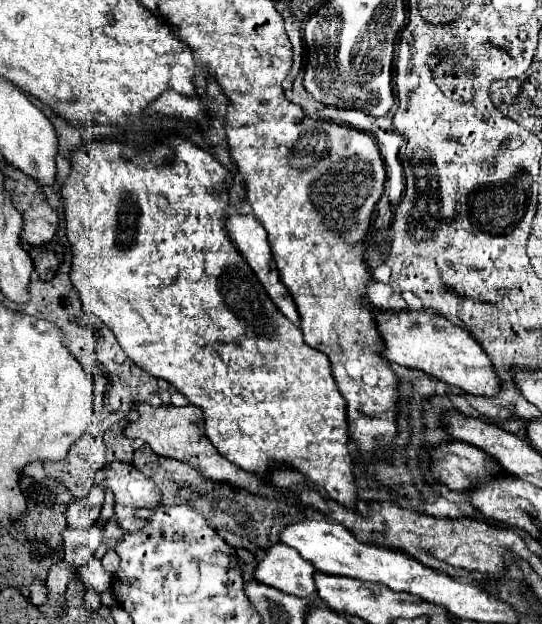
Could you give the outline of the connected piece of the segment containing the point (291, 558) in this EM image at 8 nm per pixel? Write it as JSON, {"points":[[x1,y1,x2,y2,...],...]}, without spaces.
{"points":[[273,544,263,558,257,558,255,580,285,594,307,598,315,592,313,572,313,564,305,562,295,548]]}

